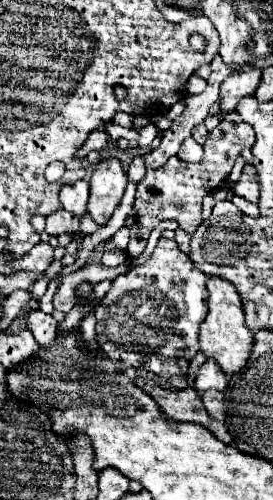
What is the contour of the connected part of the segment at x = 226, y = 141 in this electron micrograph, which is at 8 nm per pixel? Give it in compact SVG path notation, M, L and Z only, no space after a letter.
M214 128L204 142L202 162L189 164L172 156L164 166L148 170L146 176L138 182L136 202L126 218L126 226L130 228L130 244L126 248L126 254L130 258L138 258L146 248L146 240L154 230L154 224L162 221L174 220L179 228L192 234L202 223L202 198L222 186L222 182L230 176L242 148L244 144L234 140L232 134L224 134L220 128Z

